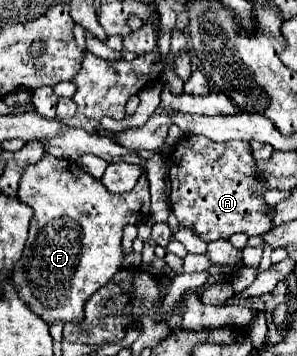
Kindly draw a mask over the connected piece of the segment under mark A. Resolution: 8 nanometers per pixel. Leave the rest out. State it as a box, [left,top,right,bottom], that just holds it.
[166,136,274,242]

